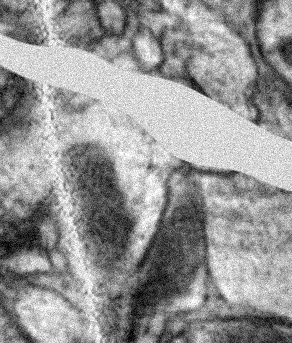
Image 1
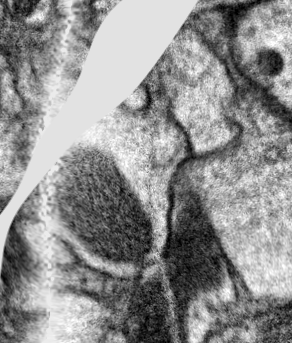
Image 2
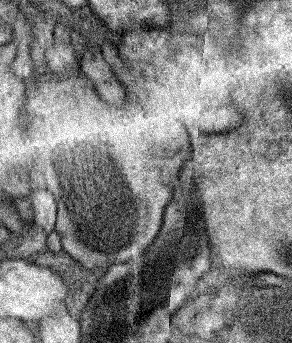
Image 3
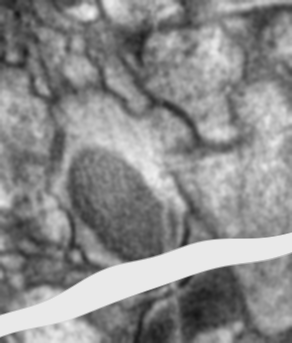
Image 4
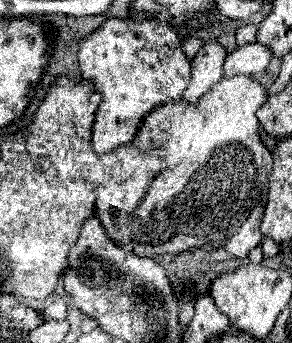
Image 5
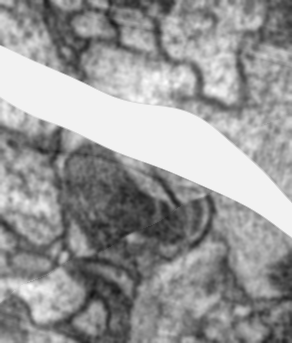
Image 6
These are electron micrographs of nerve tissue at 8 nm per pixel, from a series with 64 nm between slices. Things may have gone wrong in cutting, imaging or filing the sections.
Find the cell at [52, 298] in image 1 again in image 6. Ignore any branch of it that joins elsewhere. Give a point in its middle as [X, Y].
[52, 295]

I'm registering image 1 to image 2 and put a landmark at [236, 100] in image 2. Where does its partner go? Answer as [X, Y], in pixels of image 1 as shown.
[256, 83]

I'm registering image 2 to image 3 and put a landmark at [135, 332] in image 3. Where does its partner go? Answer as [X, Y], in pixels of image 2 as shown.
[178, 322]

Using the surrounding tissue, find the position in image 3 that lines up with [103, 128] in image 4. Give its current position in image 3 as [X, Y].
[72, 108]

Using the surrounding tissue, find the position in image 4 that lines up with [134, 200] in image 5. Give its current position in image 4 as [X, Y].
[189, 193]

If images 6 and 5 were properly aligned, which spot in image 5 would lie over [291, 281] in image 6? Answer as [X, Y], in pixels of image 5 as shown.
[6, 278]

